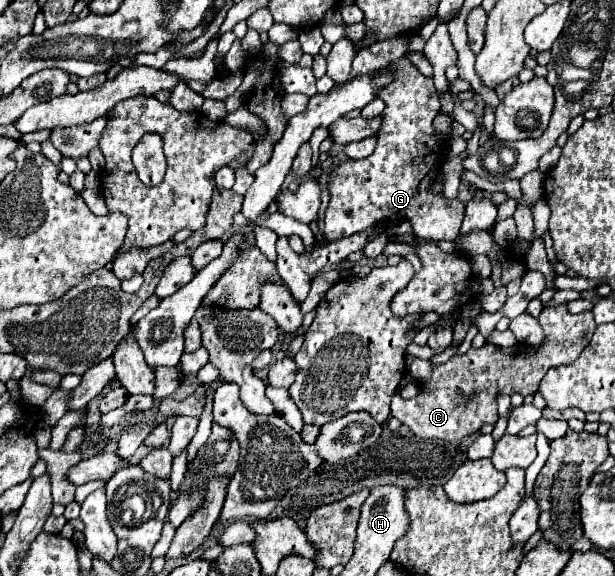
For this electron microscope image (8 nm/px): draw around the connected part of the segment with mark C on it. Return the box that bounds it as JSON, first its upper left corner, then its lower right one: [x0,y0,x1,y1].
[392,305,596,439]

